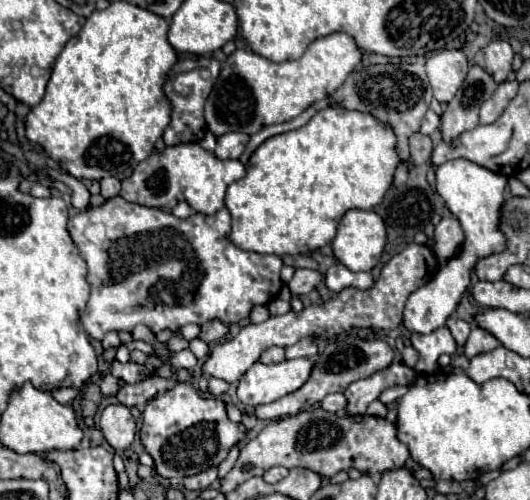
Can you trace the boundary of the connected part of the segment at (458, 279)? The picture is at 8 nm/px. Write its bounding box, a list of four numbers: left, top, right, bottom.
[404,158,507,334]

